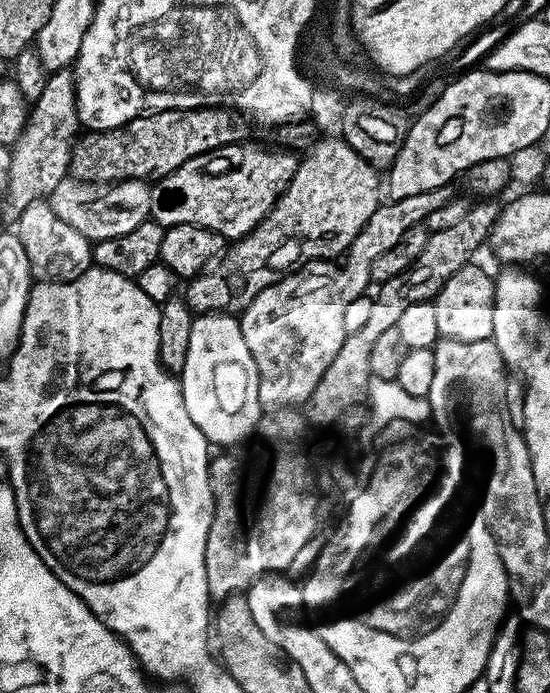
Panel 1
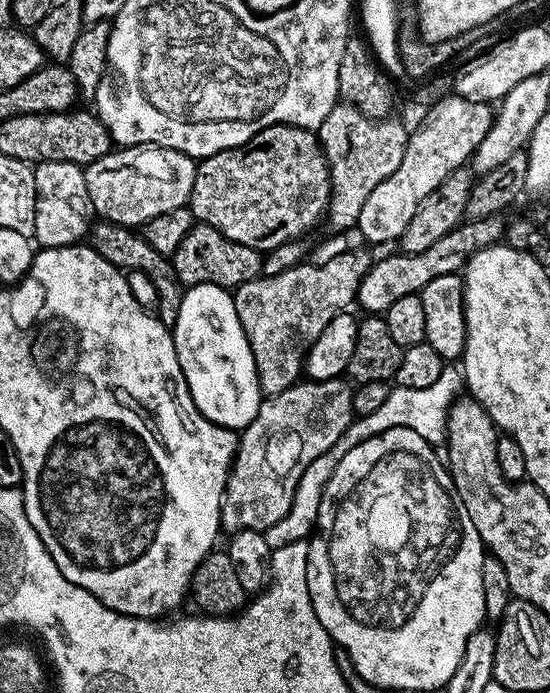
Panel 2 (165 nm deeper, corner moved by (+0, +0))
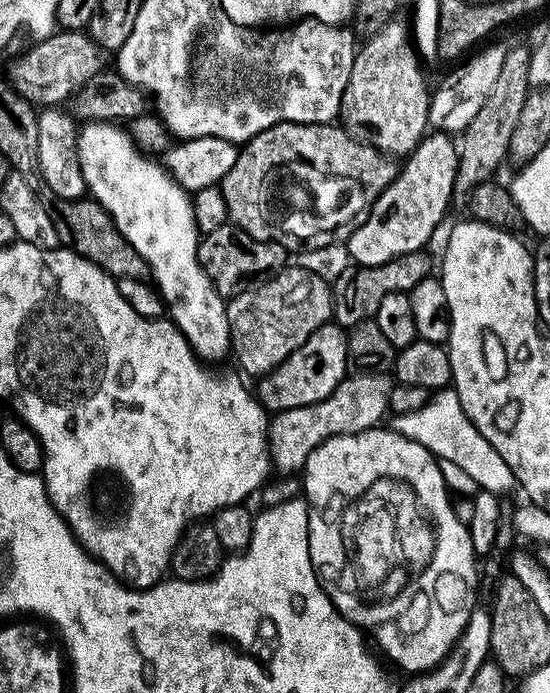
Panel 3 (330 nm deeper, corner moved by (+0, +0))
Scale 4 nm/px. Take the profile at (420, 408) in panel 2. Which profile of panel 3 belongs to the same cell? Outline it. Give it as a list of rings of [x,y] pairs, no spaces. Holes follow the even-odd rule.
[[[451,387],[439,389],[435,394],[429,395],[428,401],[421,408],[396,416],[394,422],[395,431],[410,438],[413,445],[419,446],[423,451],[431,452],[437,461],[461,468],[476,483],[477,489],[504,494],[517,487],[510,466],[506,466],[502,454],[498,454],[498,450],[494,450],[494,446],[490,446],[490,442],[486,442],[486,438],[482,438],[482,434],[472,425],[470,418],[462,410],[458,394]]]

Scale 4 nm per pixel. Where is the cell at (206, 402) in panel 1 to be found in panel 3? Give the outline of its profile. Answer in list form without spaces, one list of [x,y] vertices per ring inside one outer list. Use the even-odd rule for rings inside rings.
[[[103,120],[85,123],[79,129],[76,149],[87,195],[98,201],[108,211],[114,226],[118,226],[122,238],[126,238],[126,242],[130,242],[130,246],[134,246],[134,250],[138,250],[138,254],[148,264],[151,279],[176,329],[185,336],[188,345],[201,361],[220,360],[224,355],[227,357],[232,347],[232,339],[228,329],[226,300],[214,290],[210,278],[206,278],[196,257],[198,229],[192,209],[192,196],[184,191],[183,186],[170,175],[163,163],[156,161],[155,164],[152,161],[155,159],[141,152],[119,123]]]

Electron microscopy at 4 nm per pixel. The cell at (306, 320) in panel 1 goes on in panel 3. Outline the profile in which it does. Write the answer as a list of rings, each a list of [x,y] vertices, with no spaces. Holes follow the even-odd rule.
[[[285,267],[283,272],[265,284],[256,284],[242,294],[227,301],[228,329],[232,339],[231,355],[236,355],[241,373],[249,372],[253,378],[265,376],[278,366],[314,330],[332,320],[332,290],[329,281],[323,280],[308,268]]]

